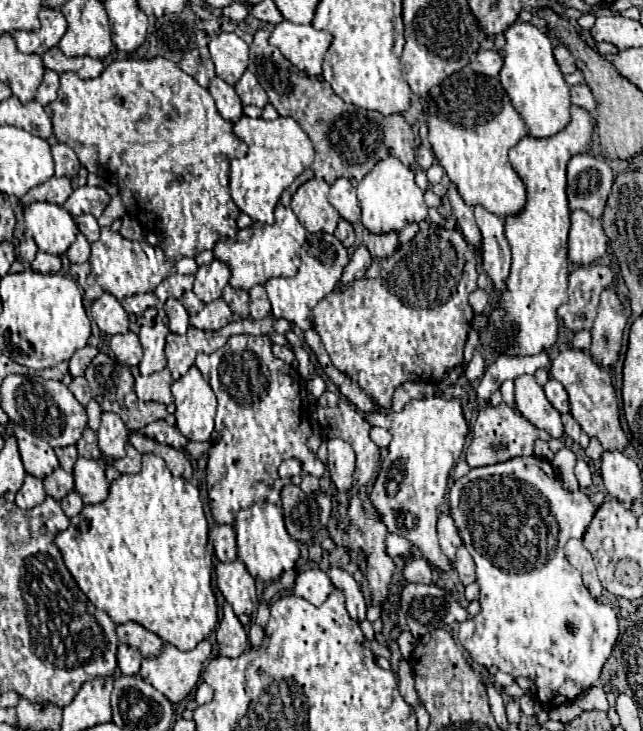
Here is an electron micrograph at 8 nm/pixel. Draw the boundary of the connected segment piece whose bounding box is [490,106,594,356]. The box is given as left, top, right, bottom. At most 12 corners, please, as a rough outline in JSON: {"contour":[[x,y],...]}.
{"contour":[[594,118],[524,136],[510,164],[528,204],[506,218],[512,248],[494,332],[512,354],[548,350],[566,302],[566,164],[590,152]]}

